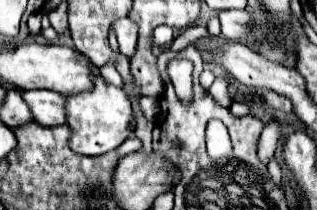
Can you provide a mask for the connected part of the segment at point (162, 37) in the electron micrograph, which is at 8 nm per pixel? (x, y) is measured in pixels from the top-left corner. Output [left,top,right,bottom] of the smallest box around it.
[151,25,175,47]

